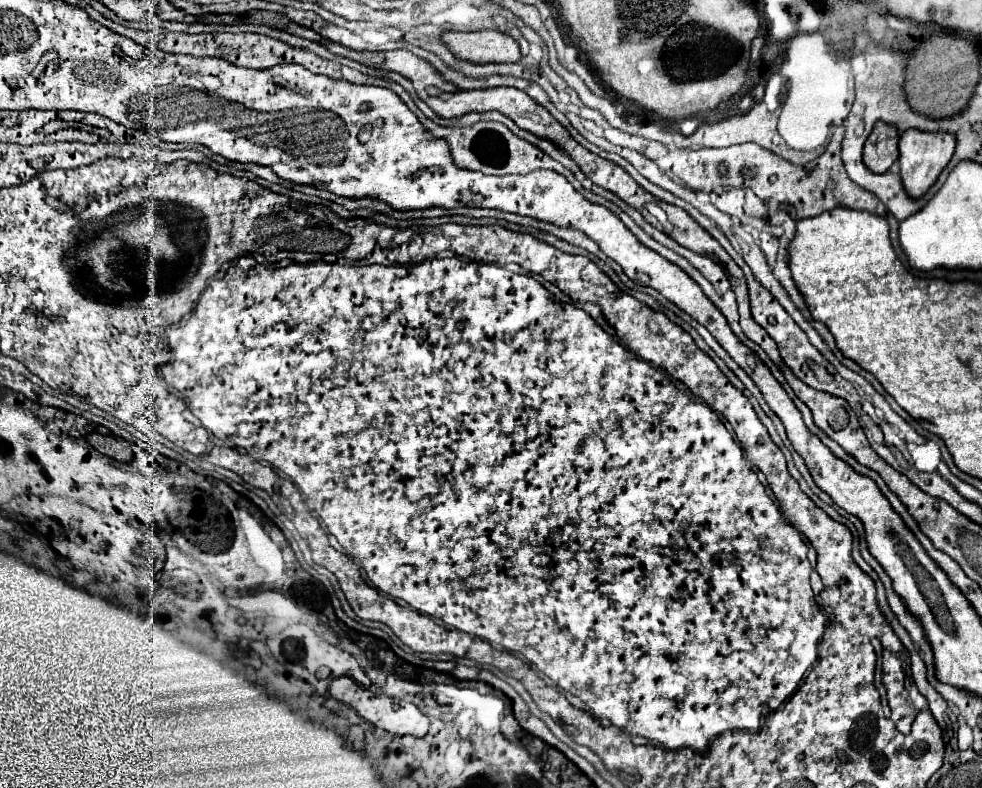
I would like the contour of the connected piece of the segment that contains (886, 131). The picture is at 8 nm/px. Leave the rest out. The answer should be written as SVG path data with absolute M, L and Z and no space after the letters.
M876 122L864 144L864 164L870 172L882 174L898 160L898 130L886 122Z

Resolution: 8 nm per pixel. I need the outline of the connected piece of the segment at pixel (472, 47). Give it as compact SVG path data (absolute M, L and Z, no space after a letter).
M498 30L442 32L440 42L458 58L474 64L504 64L520 60L518 42Z

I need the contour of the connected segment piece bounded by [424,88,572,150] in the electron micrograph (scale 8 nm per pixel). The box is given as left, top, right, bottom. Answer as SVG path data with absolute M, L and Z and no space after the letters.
M492 88L492 90L470 90L470 92L438 94L438 96L426 96L424 102L440 118L460 118L460 116L464 116L468 112L490 112L490 110L498 110L504 116L512 118L518 128L528 130L528 132L536 134L538 138L546 138L550 142L554 142L560 150L564 150L564 146L572 146L572 136L568 134L568 130L548 110L544 110L540 104L536 104L532 98L528 98L528 94L524 94L524 92L516 90L516 88Z

